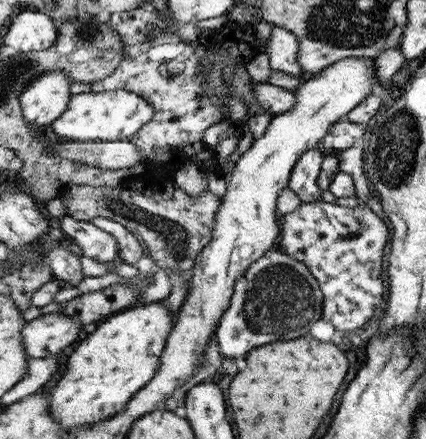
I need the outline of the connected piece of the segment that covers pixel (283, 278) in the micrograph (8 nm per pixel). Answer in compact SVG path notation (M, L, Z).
M267 249L263 256L261 256L260 260L255 261L255 263L249 265L249 270L245 271L239 279L237 279L236 288L233 289L233 298L229 301L229 308L225 309L224 316L221 317L221 321L219 321L219 326L217 326L217 330L215 330L217 344L219 345L219 350L221 351L222 356L231 357L236 359L237 356L243 356L243 354L247 354L251 348L255 348L255 346L261 346L261 344L267 344L267 342L287 342L287 340L293 340L293 338L299 338L299 336L303 336L303 334L307 334L309 332L309 328L321 318L321 312L323 312L323 302L324 296L320 289L320 284L317 280L315 280L314 276L309 271L309 267L305 265L303 262L299 262L299 260L295 260L284 252L277 251L277 249Z

